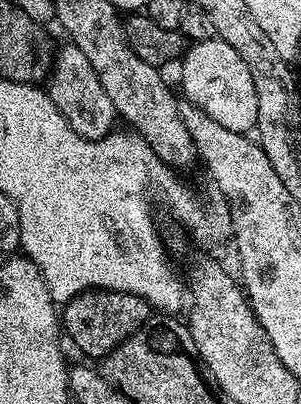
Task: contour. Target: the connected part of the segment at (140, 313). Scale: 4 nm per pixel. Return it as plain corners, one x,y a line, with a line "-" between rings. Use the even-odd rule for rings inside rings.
93,290
69,300
62,308
62,328
81,352
81,357
107,358
126,338
137,332
150,317
150,305
141,296
125,292

